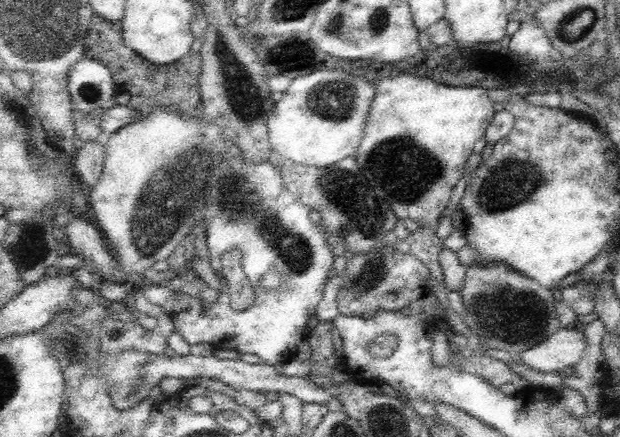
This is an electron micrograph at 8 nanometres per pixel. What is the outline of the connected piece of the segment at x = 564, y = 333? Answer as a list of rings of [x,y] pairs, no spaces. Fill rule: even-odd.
[[[578,325],[558,329],[540,344],[522,352],[517,361],[540,372],[559,372],[582,358],[585,342],[586,337]]]

